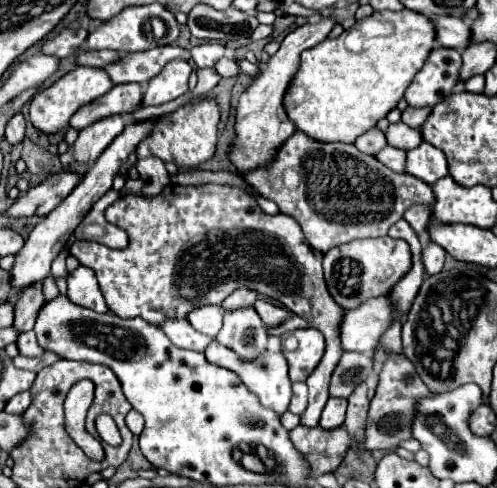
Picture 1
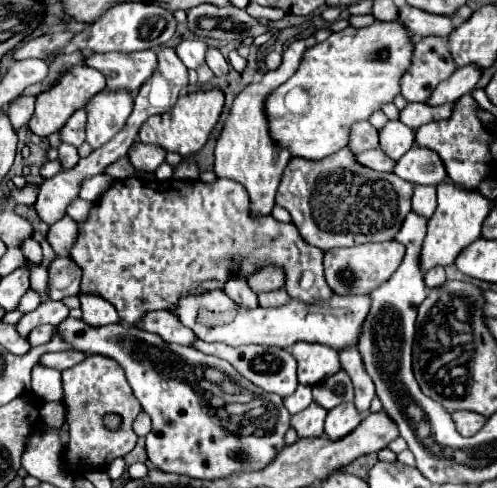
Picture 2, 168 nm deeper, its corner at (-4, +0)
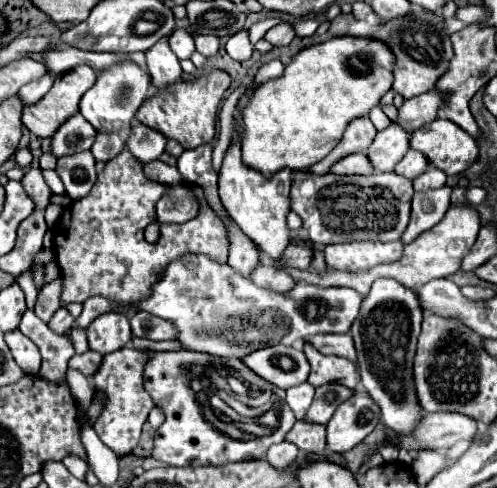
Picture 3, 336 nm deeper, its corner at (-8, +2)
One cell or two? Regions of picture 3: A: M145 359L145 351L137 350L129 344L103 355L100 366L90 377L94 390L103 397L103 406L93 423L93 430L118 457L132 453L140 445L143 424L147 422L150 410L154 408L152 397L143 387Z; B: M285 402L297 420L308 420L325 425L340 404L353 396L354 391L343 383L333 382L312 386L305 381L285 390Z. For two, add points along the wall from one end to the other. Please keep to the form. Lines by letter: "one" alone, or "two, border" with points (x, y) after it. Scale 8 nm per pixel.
A: one
B: two, border (315, 387), (312, 401), (304, 415), (305, 418)

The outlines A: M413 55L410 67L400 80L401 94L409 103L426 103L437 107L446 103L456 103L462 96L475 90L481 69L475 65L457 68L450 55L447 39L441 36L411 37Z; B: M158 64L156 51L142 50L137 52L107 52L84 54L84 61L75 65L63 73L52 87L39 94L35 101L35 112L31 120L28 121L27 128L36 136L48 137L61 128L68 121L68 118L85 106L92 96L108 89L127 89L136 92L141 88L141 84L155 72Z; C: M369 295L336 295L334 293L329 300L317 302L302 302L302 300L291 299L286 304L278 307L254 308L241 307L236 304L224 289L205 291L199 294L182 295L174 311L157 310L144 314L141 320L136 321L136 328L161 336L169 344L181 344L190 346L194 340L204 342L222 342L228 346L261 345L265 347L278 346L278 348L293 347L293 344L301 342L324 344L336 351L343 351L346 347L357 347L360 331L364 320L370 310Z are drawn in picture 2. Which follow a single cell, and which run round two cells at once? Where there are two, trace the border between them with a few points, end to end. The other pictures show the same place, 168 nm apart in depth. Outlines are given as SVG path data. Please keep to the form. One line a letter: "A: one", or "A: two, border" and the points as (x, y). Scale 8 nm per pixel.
A: two, border (457, 69), (427, 96), (424, 100), (425, 102)
B: two, border (82, 63), (95, 68), (103, 76), (106, 88)
C: two, border (173, 311), (172, 313), (197, 338)

